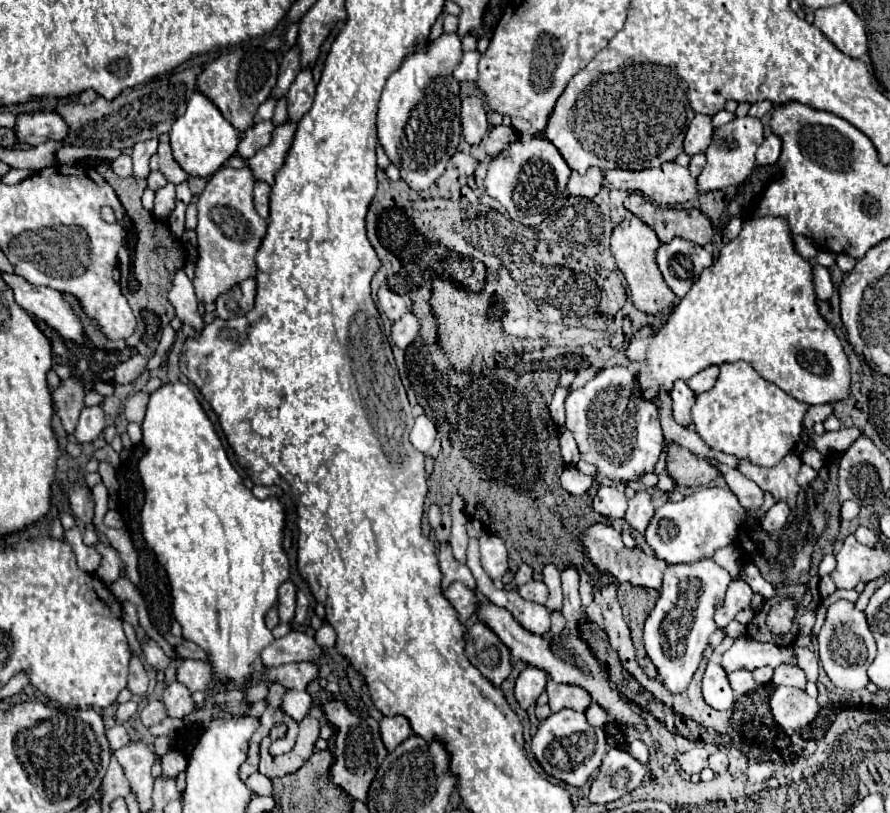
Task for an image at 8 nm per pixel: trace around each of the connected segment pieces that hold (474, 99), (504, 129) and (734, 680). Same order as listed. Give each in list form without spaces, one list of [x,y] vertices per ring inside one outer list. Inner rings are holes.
[[[466,96],[462,100],[462,132],[468,144],[480,144],[488,130],[488,112],[480,96]]]
[[[500,124],[500,126],[494,126],[494,128],[488,130],[488,134],[484,136],[482,144],[484,144],[486,154],[488,154],[490,158],[494,158],[494,156],[502,154],[502,150],[506,150],[506,146],[510,146],[510,144],[516,142],[516,140],[518,140],[516,130],[514,130],[512,126]]]
[[[732,672],[732,674],[728,674],[728,680],[730,680],[730,686],[736,696],[742,696],[756,688],[752,672]]]

